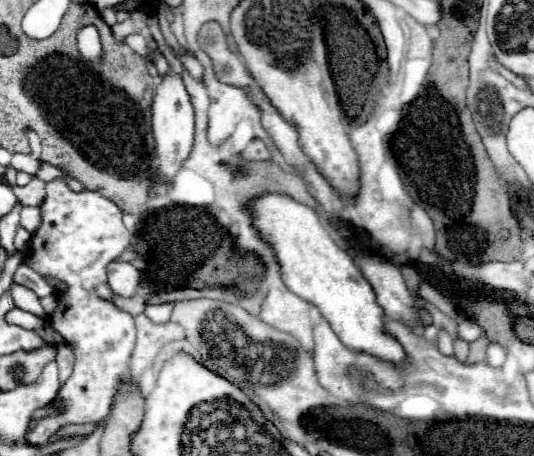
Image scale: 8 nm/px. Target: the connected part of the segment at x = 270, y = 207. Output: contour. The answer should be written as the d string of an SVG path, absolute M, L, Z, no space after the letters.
M277 193L251 201L251 211L255 227L277 253L285 285L321 311L341 343L351 351L367 353L395 365L397 369L405 369L407 351L391 333L385 331L385 313L375 299L375 291L347 251L329 237L317 213L291 197Z

